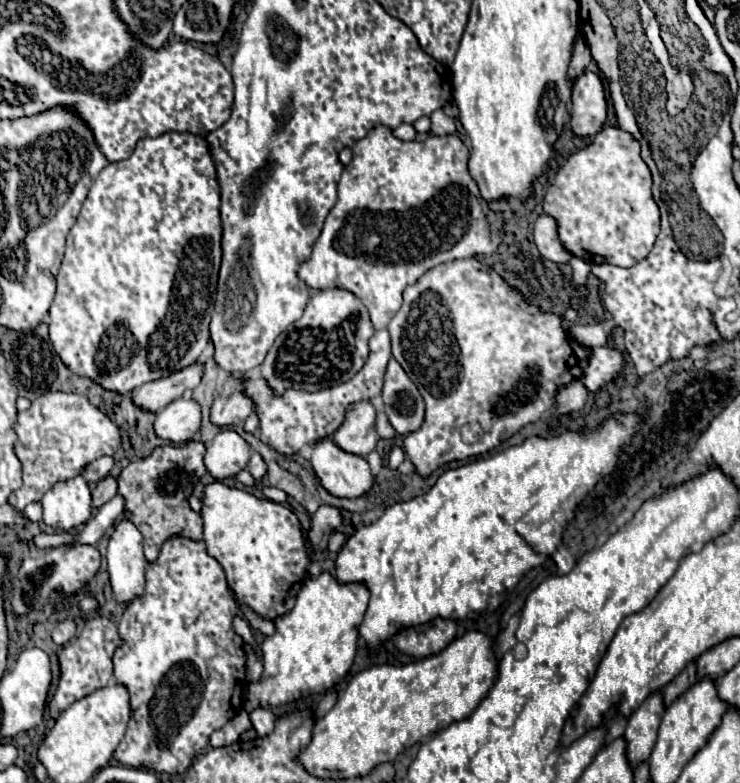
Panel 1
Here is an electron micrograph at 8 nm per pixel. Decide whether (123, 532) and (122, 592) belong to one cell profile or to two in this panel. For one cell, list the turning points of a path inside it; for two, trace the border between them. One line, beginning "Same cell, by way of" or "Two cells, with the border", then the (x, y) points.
Same cell, by way of (118, 562)

